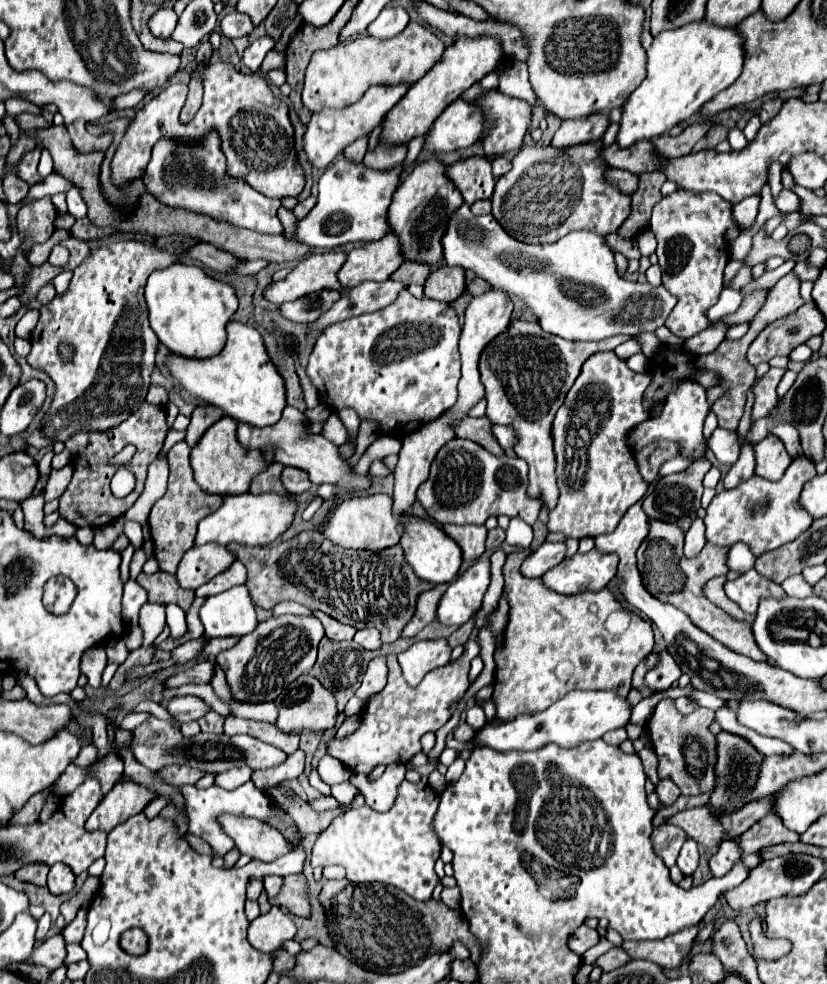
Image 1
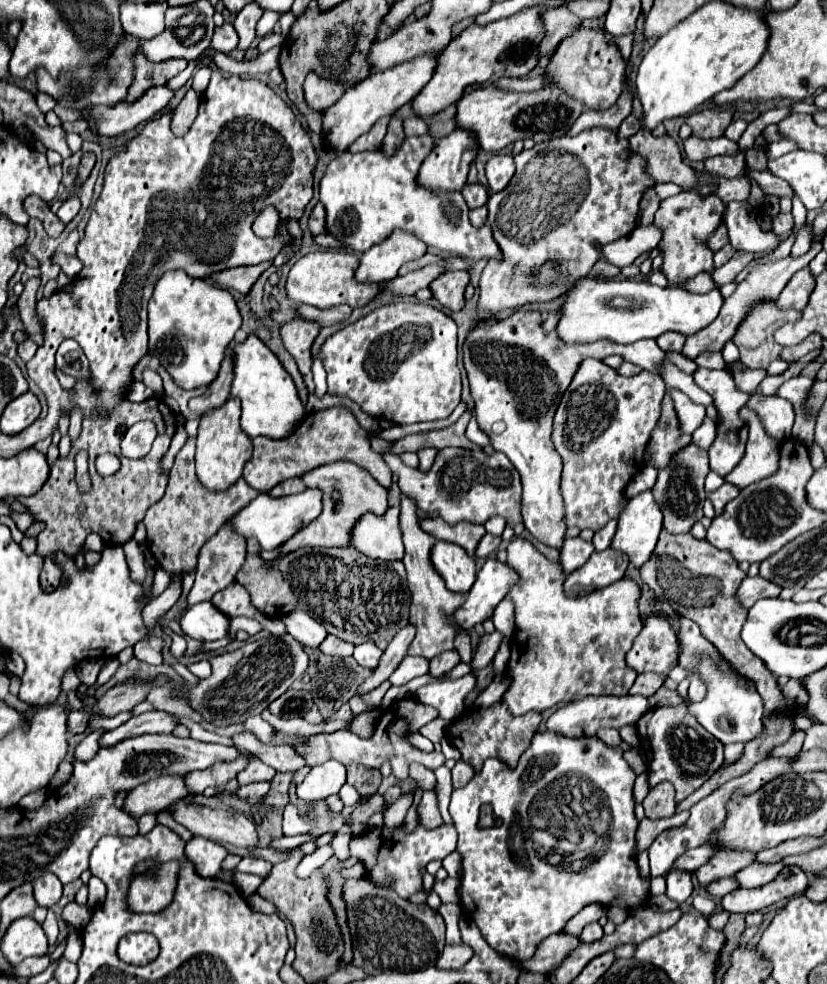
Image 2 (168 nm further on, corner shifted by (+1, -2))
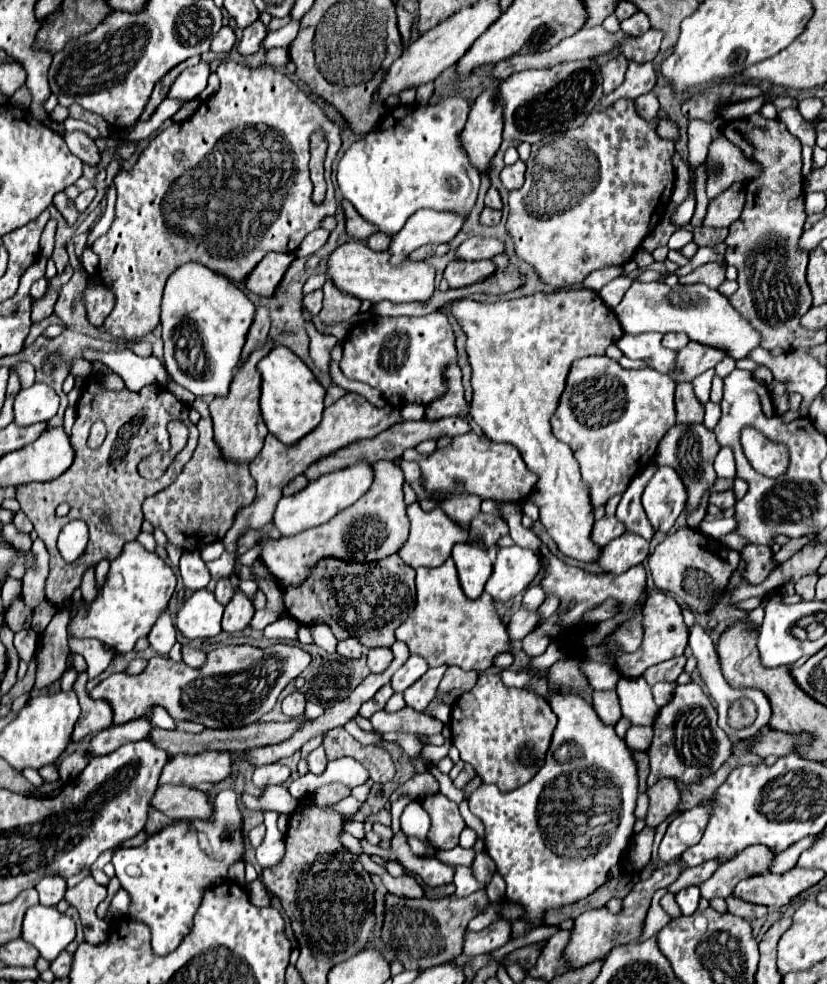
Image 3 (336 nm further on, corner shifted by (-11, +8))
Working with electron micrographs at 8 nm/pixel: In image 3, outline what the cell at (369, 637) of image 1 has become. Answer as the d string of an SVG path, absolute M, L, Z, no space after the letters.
M374 648L368 652L368 668L372 674L384 672L392 662L392 652L390 648Z

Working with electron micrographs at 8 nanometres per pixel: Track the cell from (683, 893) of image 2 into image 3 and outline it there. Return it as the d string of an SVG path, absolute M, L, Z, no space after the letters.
M690 886L690 888L684 888L682 892L676 894L676 902L682 910L682 916L690 916L696 912L698 908L698 900L700 900L700 890L696 886Z

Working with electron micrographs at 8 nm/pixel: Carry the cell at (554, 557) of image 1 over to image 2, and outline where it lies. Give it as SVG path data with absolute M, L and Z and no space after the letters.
M568 538L564 540L560 548L560 566L564 574L570 574L572 570L580 568L588 562L590 554L594 552L592 542L584 542L582 538Z

